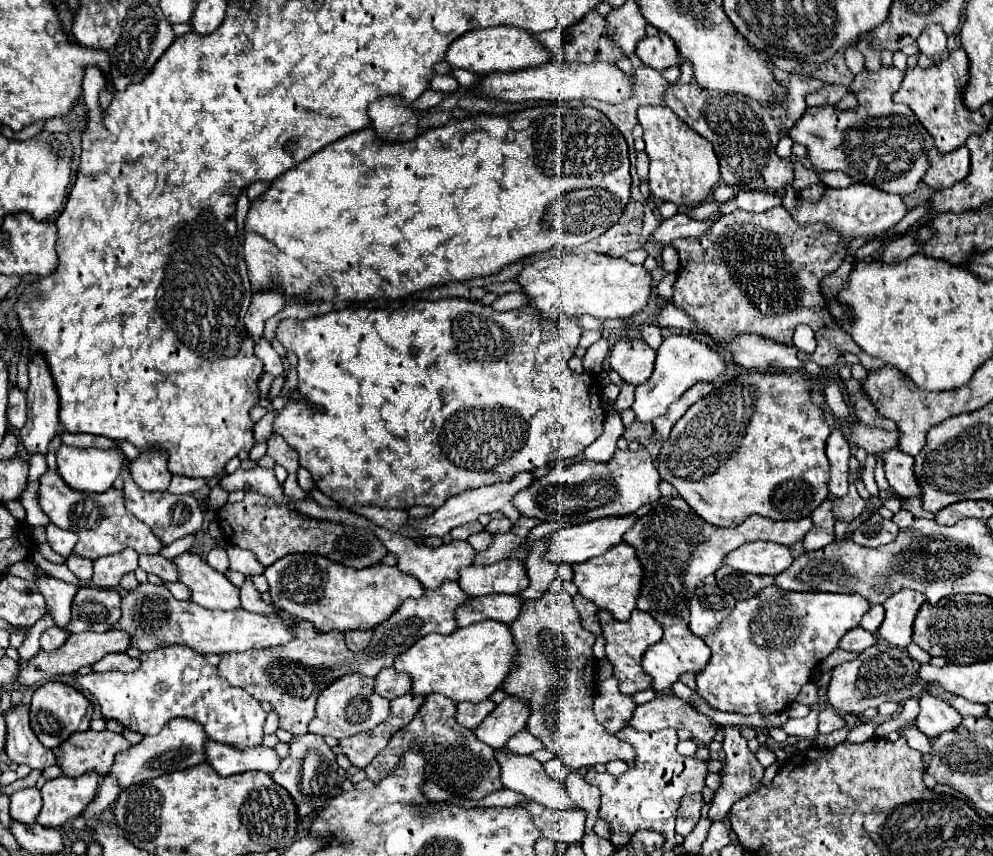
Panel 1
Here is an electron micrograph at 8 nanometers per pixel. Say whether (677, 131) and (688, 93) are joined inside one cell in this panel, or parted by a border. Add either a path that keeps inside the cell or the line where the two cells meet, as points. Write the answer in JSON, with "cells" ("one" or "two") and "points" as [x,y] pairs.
{"cells":"two","points":[[662,105],[670,108],[677,115],[677,118],[689,126],[691,130],[694,130],[697,134],[711,142],[719,159],[722,181]]}

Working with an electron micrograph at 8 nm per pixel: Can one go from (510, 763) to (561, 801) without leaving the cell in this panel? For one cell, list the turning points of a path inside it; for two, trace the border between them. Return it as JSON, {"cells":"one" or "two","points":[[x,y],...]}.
{"cells":"one","points":[[534,783]]}

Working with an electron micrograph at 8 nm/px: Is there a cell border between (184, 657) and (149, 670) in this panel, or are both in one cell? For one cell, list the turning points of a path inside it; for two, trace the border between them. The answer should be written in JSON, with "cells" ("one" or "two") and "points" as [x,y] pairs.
{"cells":"one","points":[[182,659]]}

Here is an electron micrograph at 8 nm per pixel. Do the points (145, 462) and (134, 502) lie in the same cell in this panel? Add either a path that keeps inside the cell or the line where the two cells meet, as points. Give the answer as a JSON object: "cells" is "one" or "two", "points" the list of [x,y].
{"cells":"two","points":[[130,461],[129,471],[131,478],[140,489],[146,490],[148,493],[163,493],[167,491]]}

